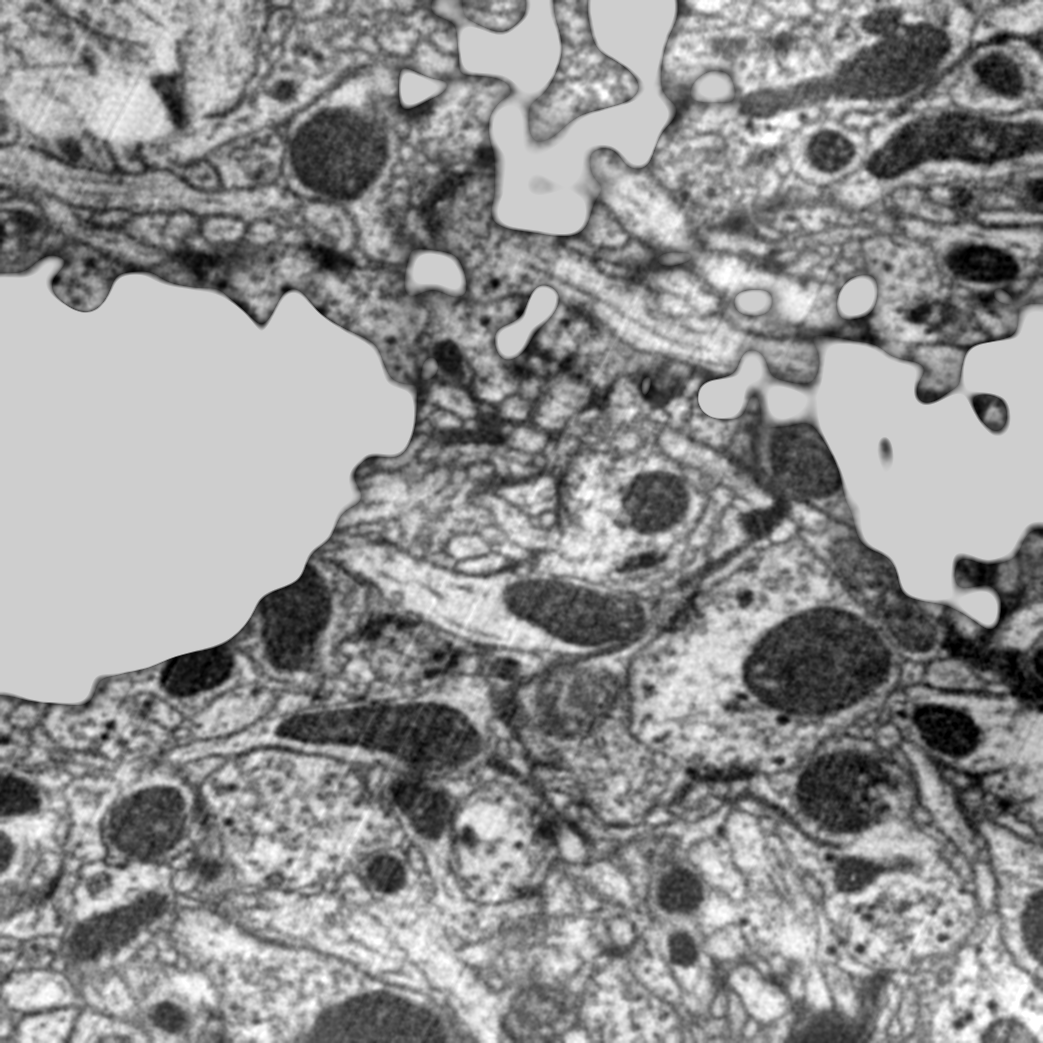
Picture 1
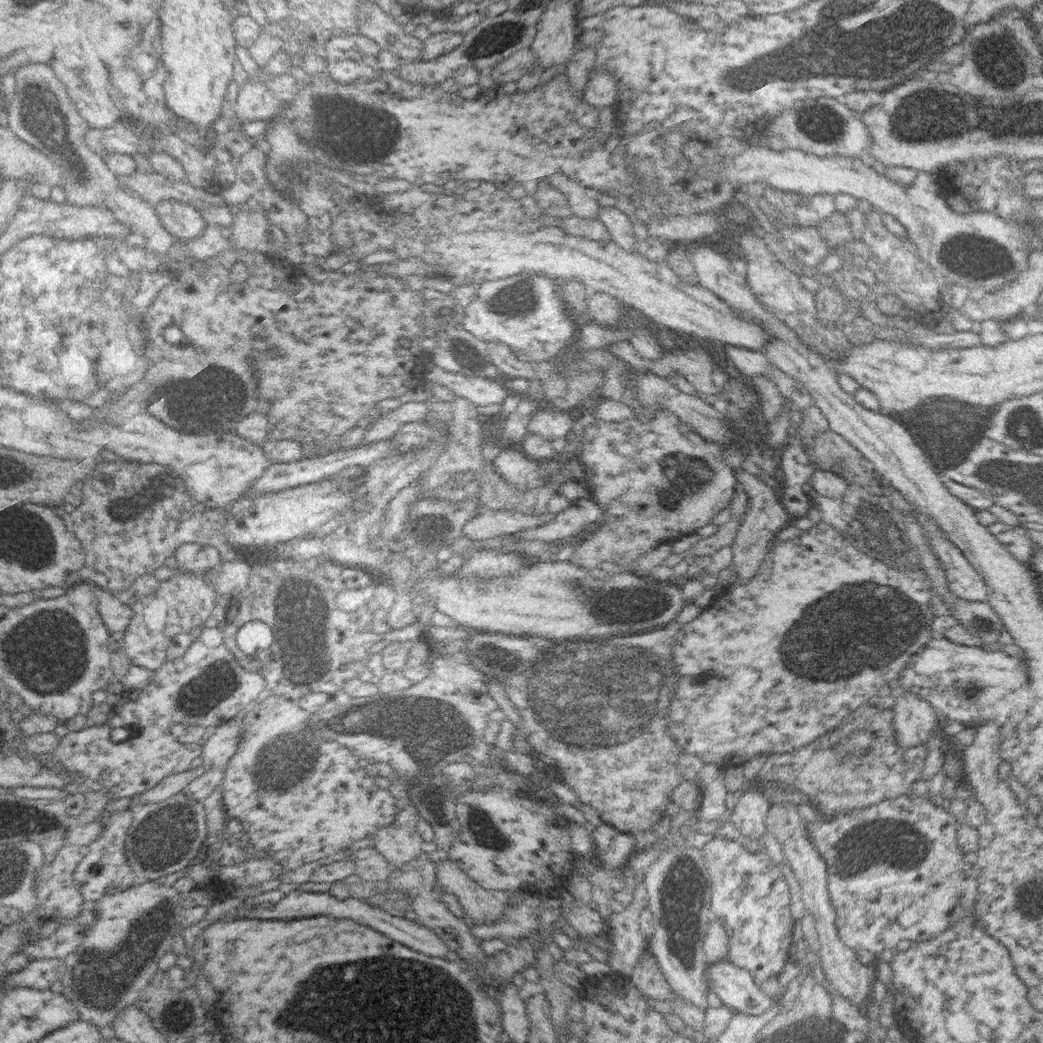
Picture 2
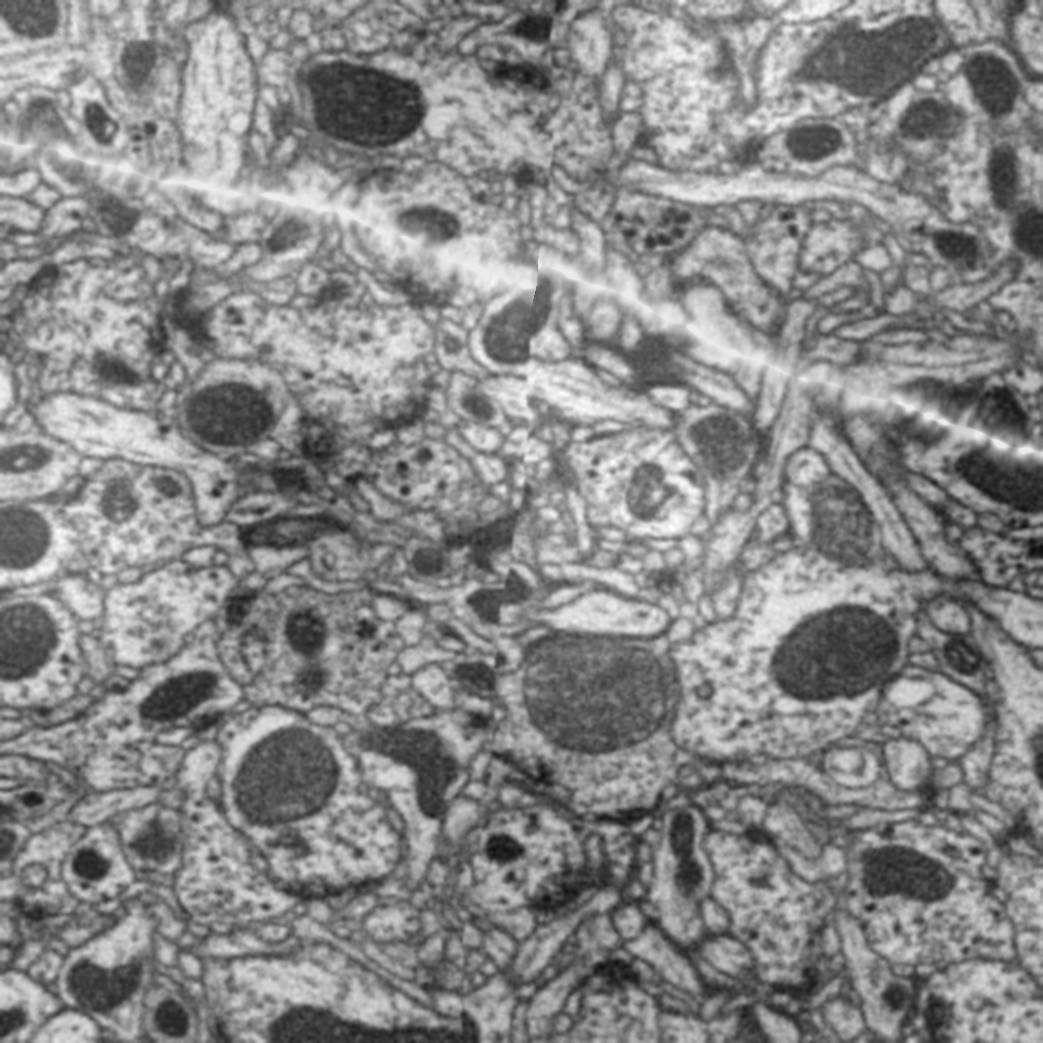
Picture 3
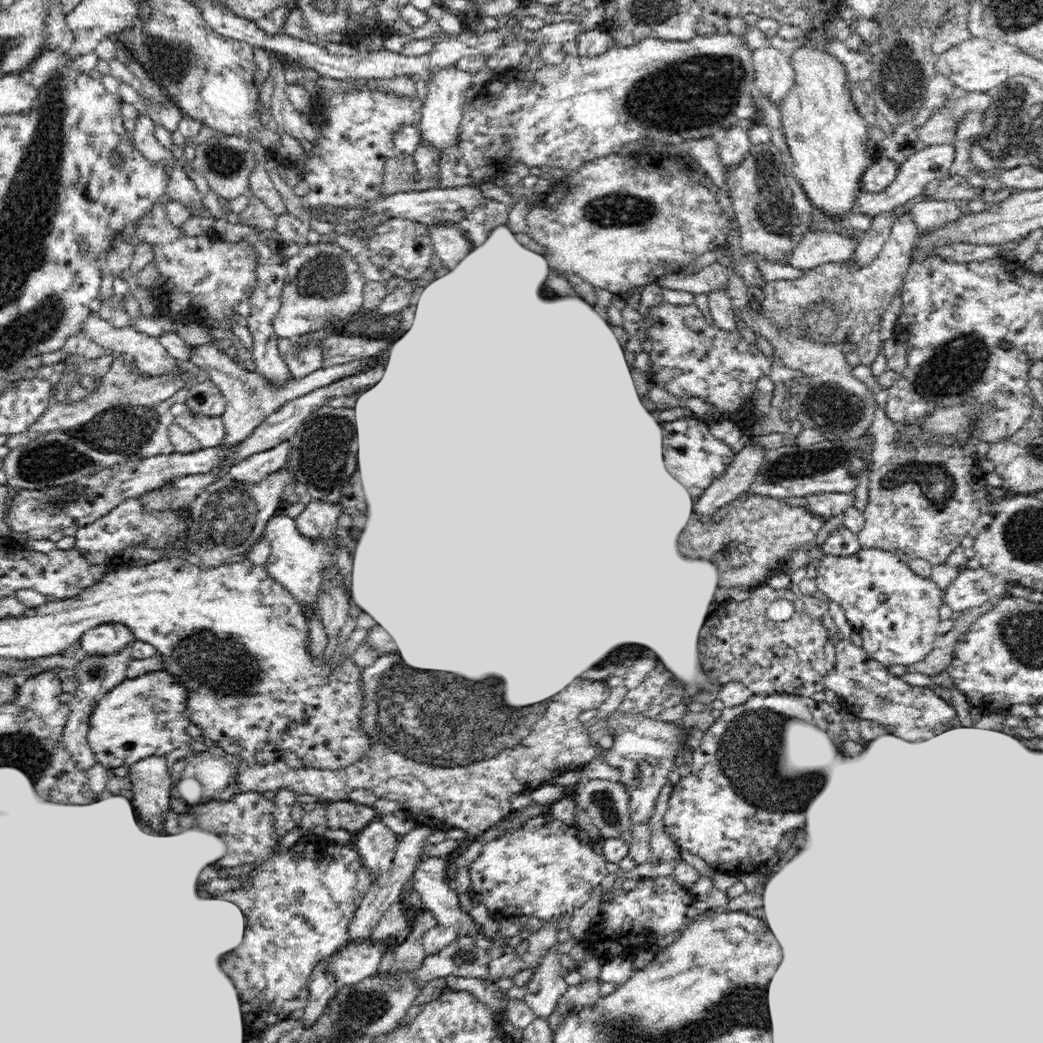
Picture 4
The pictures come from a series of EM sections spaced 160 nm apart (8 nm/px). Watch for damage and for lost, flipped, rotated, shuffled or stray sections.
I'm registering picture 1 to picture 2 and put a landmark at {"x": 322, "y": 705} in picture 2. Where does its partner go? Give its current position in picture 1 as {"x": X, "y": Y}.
{"x": 317, "y": 706}

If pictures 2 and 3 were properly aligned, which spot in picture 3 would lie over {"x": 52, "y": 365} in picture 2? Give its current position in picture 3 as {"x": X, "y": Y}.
{"x": 100, "y": 367}

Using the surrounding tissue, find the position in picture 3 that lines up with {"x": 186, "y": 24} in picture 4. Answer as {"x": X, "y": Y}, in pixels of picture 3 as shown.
{"x": 858, "y": 19}

